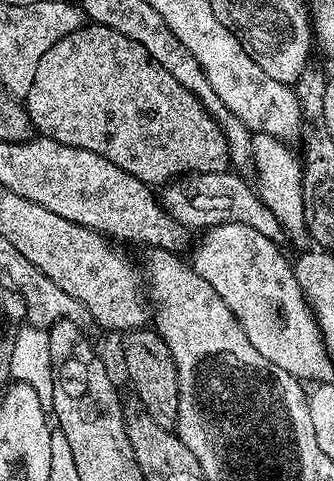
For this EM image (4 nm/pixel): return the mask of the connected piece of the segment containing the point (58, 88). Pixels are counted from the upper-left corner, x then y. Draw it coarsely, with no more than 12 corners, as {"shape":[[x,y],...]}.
{"shape":[[85,25],[42,53],[33,128],[149,185],[229,170],[199,97]]}

